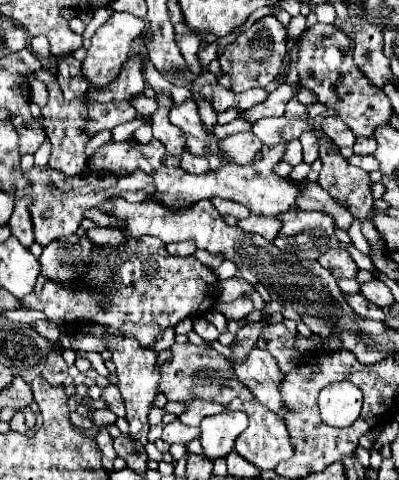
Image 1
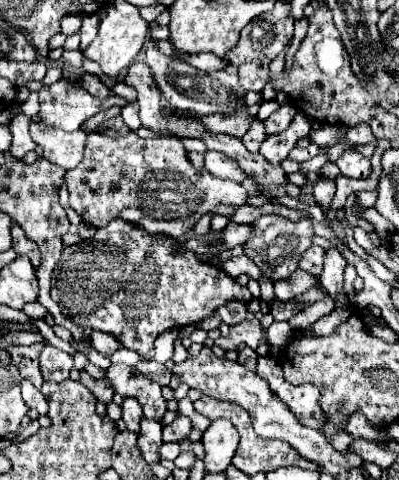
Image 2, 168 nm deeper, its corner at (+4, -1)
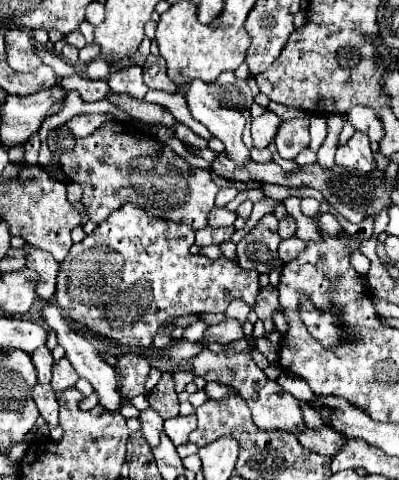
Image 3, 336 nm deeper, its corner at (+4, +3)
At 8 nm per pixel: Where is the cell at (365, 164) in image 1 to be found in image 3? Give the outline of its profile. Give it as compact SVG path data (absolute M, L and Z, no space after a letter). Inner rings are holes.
M356 131L344 146L340 146L336 150L336 164L348 170L372 172L374 160L372 160L371 142L368 142L366 134Z

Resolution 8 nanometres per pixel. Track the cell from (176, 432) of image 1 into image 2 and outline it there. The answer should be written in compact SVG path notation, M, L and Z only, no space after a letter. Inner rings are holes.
M178 416L172 424L164 426L164 442L180 442L186 440L192 430L188 416Z

